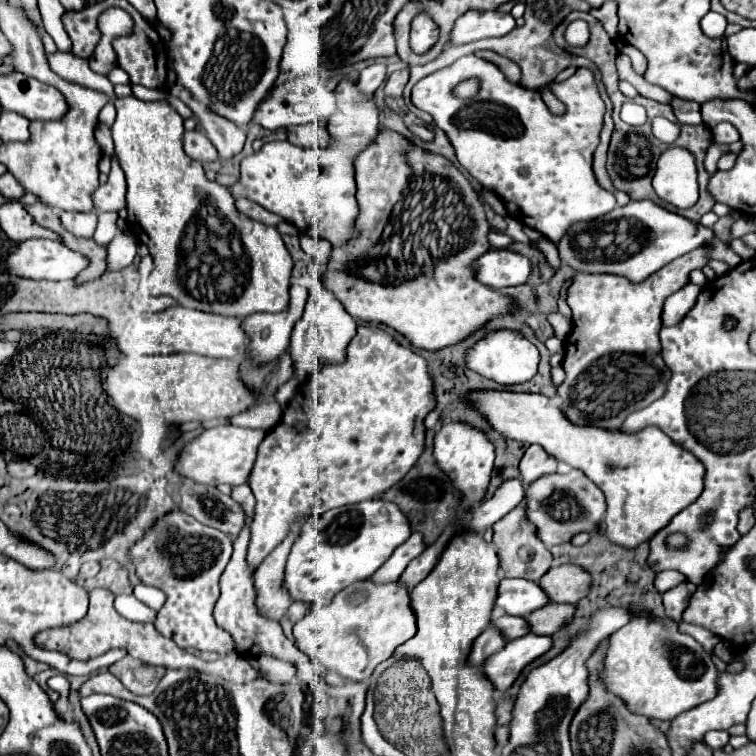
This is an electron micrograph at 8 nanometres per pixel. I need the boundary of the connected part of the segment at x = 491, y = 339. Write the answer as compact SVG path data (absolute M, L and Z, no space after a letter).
M491 330L465 352L465 366L499 384L527 382L537 374L539 350L517 330Z

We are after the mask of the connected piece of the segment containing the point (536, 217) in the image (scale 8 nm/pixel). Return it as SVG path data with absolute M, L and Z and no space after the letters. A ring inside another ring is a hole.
M469 54L459 58L455 64L419 80L413 88L411 100L419 110L433 116L435 126L447 134L451 146L455 148L459 164L465 166L479 184L493 188L515 220L539 230L543 236L557 244L573 224L591 222L609 214L615 208L615 194L603 190L591 170L593 150L599 144L599 132L605 114L605 104L595 86L593 72L587 68L579 68L569 80L553 82L551 92L565 104L565 114L551 114L551 110L539 96L539 90L529 90L521 84L509 82L495 64ZM467 78L479 78L481 92L471 100L453 98L453 86Z

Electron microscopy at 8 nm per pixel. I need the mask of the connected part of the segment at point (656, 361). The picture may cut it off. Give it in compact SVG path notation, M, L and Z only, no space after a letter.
M697 248L655 274L651 274L647 280L633 284L627 282L623 276L615 274L587 274L577 272L569 290L567 290L567 304L573 312L573 330L565 338L565 380L561 386L557 386L557 404L565 418L575 426L597 426L605 430L615 430L623 424L623 420L645 406L649 406L653 400L663 396L665 384L669 380L669 368L665 368L665 362L661 360L661 346L659 346L659 330L661 330L661 310L667 296L677 292L689 282L689 272L695 268L703 268L707 264L705 248Z

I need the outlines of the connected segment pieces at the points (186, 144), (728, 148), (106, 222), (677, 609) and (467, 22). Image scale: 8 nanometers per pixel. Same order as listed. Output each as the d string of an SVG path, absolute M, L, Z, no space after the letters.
M197 130L183 134L183 148L185 148L187 156L191 156L193 160L199 160L199 162L219 160L219 154L213 148L213 144L209 142L209 138L203 132L197 132Z
M740 140L730 145L712 142L706 152L704 161L704 165L708 173L713 174L717 170L717 162L723 154L727 152L739 153L742 150L742 147L743 144Z
M108 212L107 214L101 214L101 216L99 216L99 226L97 226L95 236L93 236L93 240L95 240L99 246L109 244L111 238L117 234L117 228L115 228L113 220L118 217L117 212Z
M681 582L679 586L667 590L663 594L663 606L665 606L665 614L673 620L681 620L681 614L685 610L685 604L689 602L689 596L693 594L695 584L693 582Z
M469 10L455 20L449 44L461 46L481 38L505 36L513 28L515 28L515 20L511 14L499 10Z

